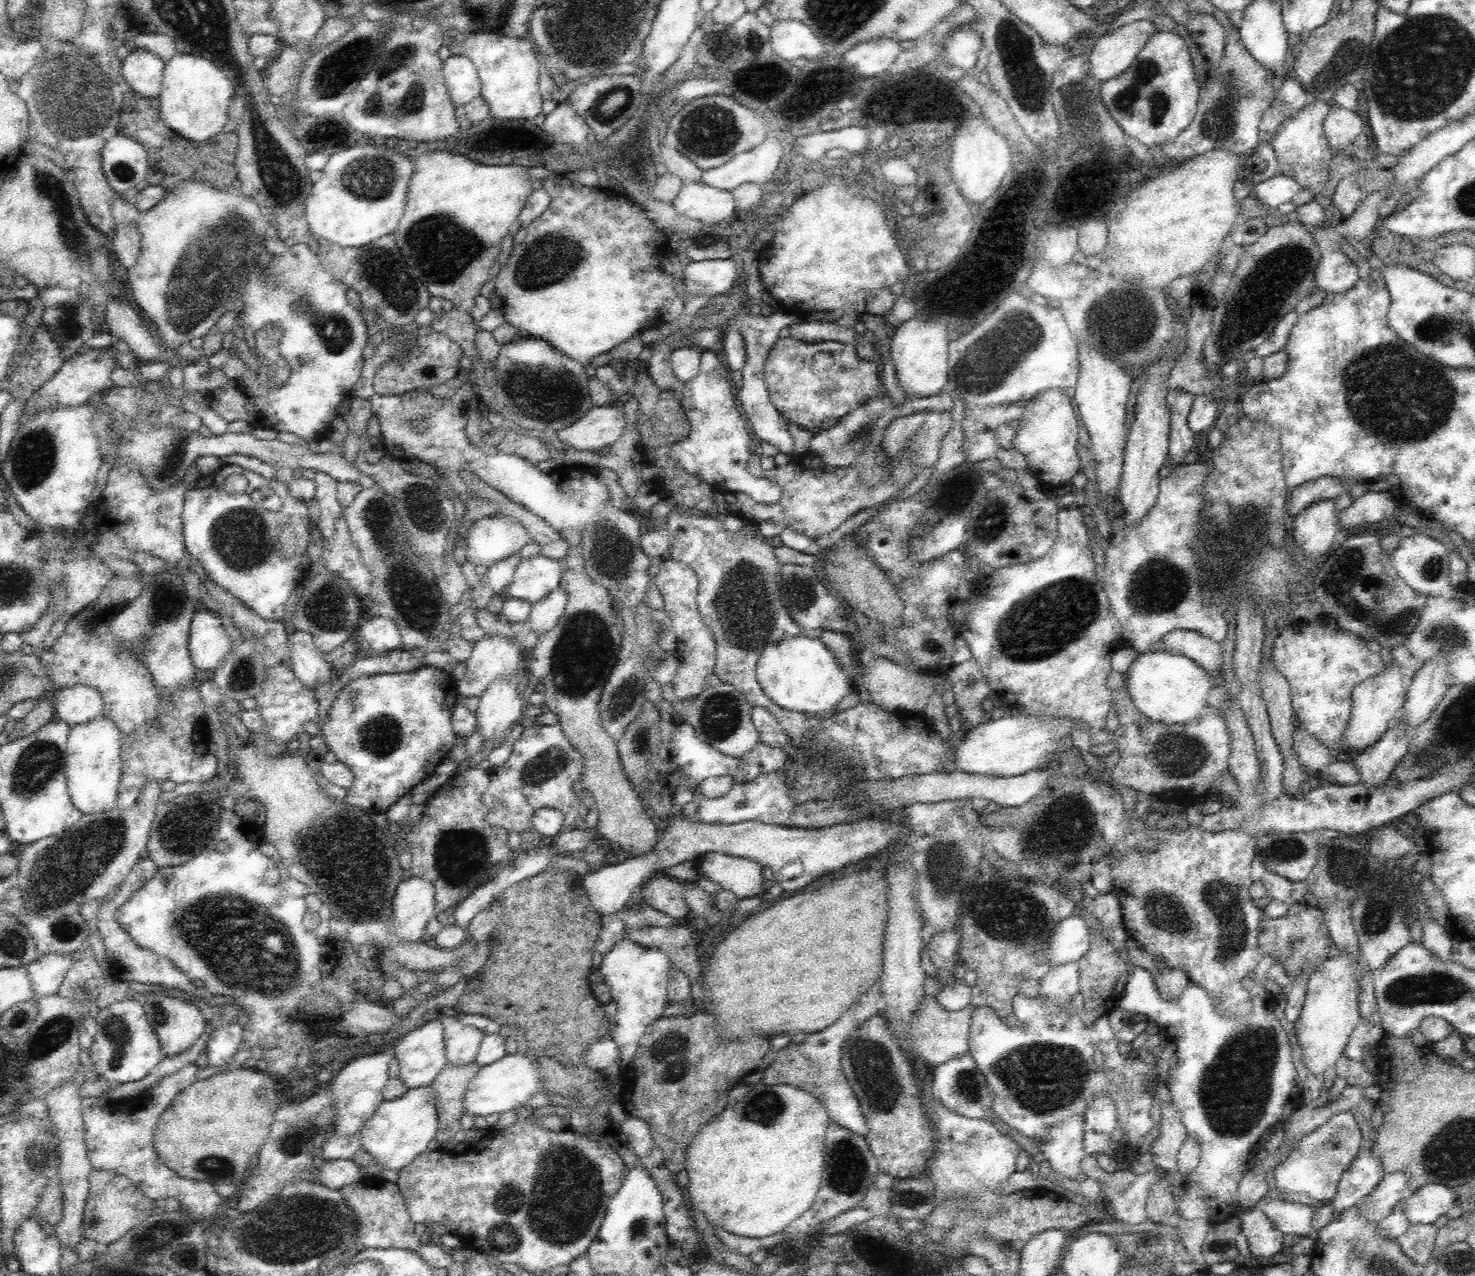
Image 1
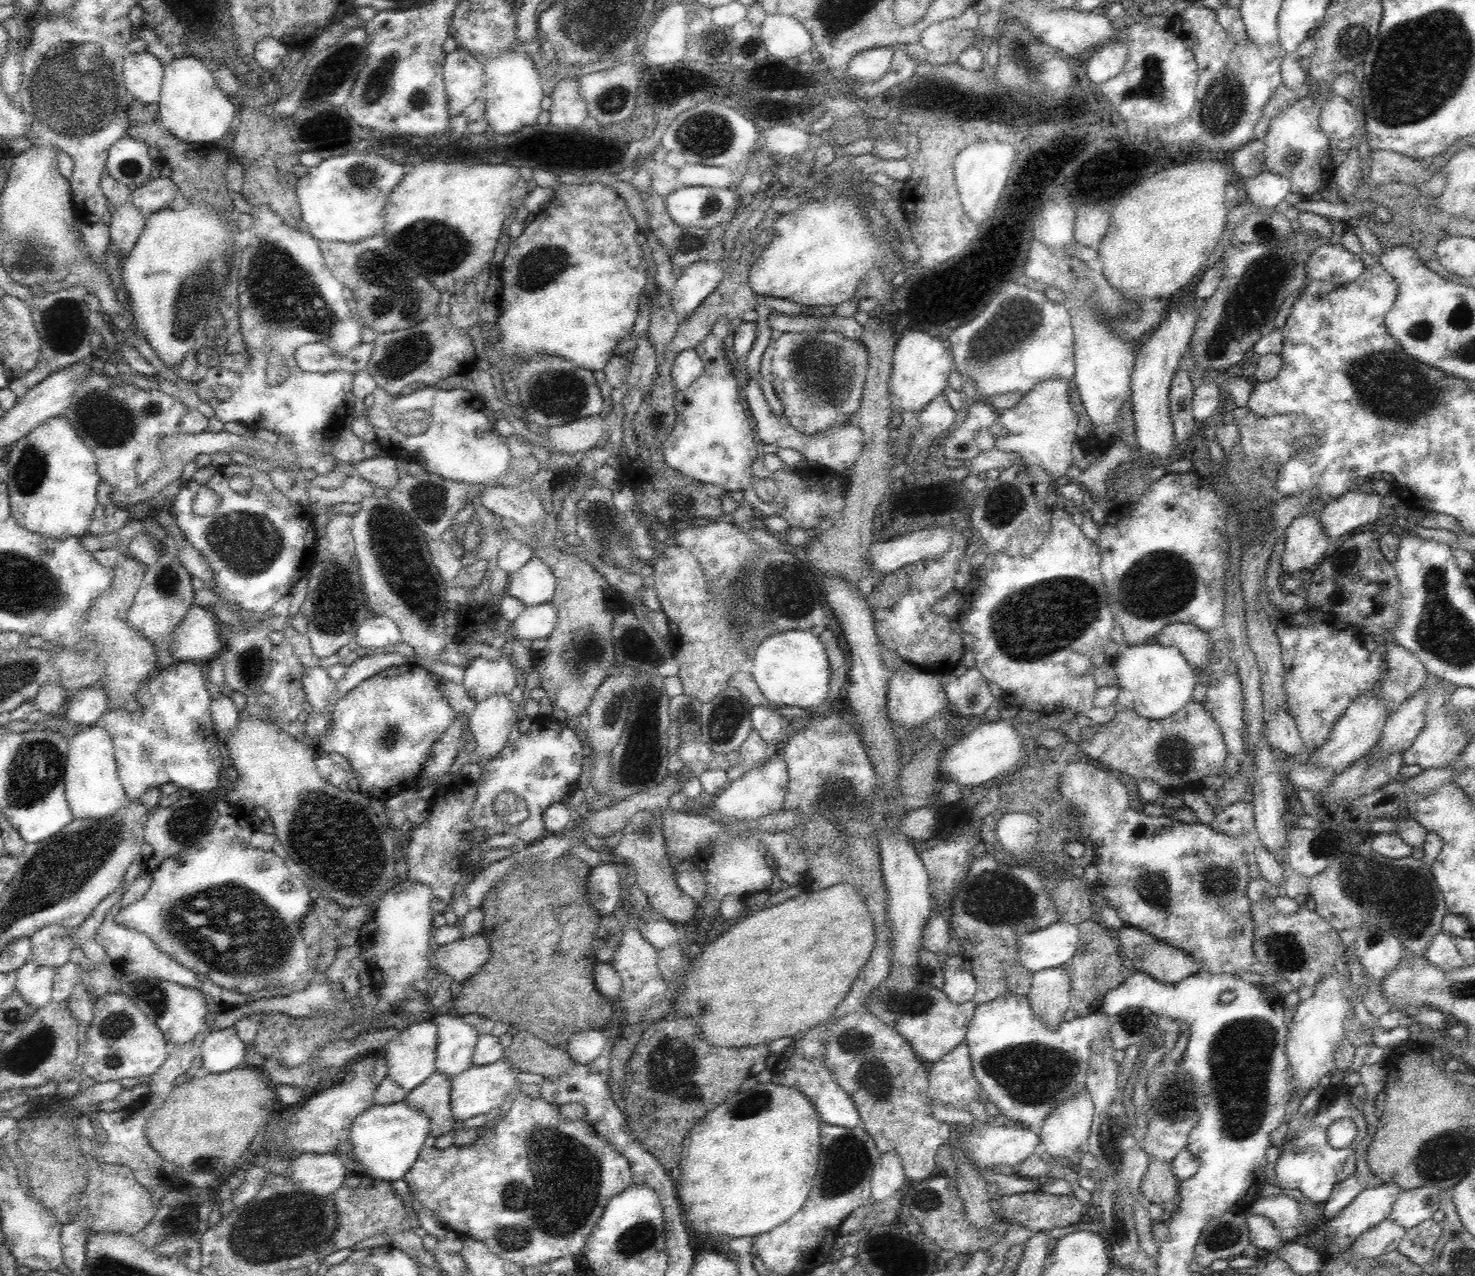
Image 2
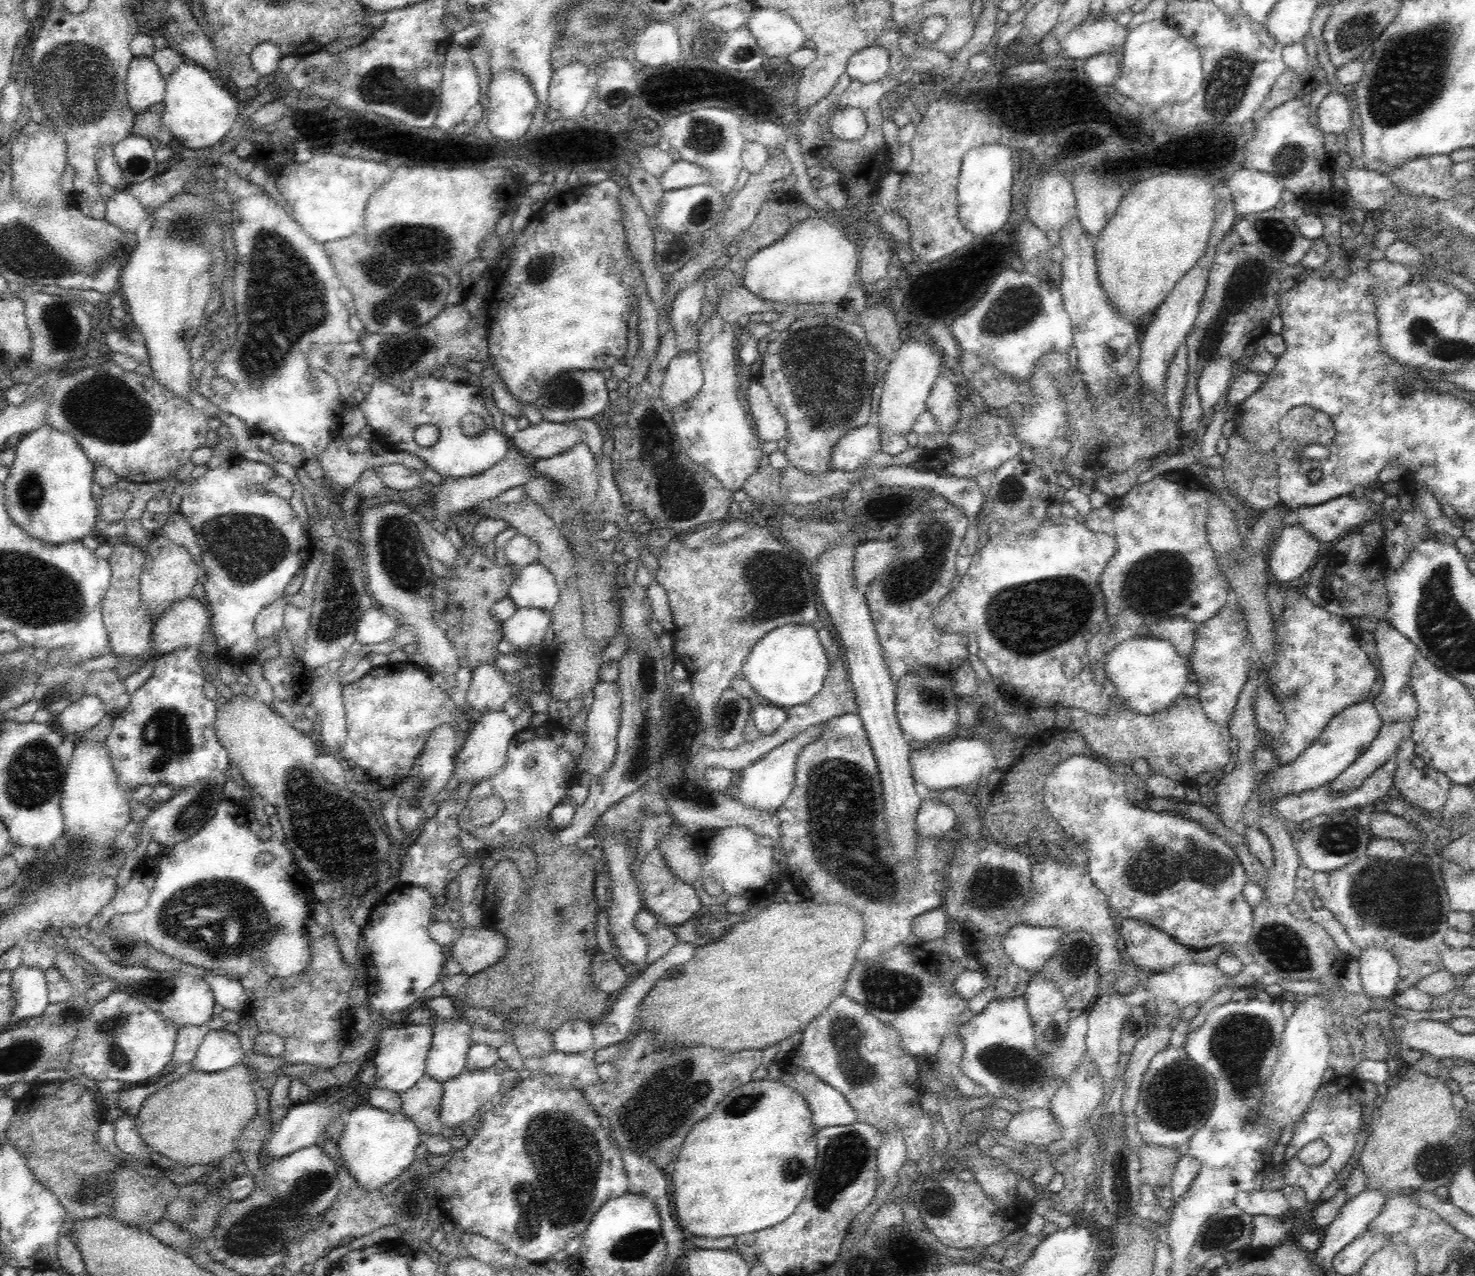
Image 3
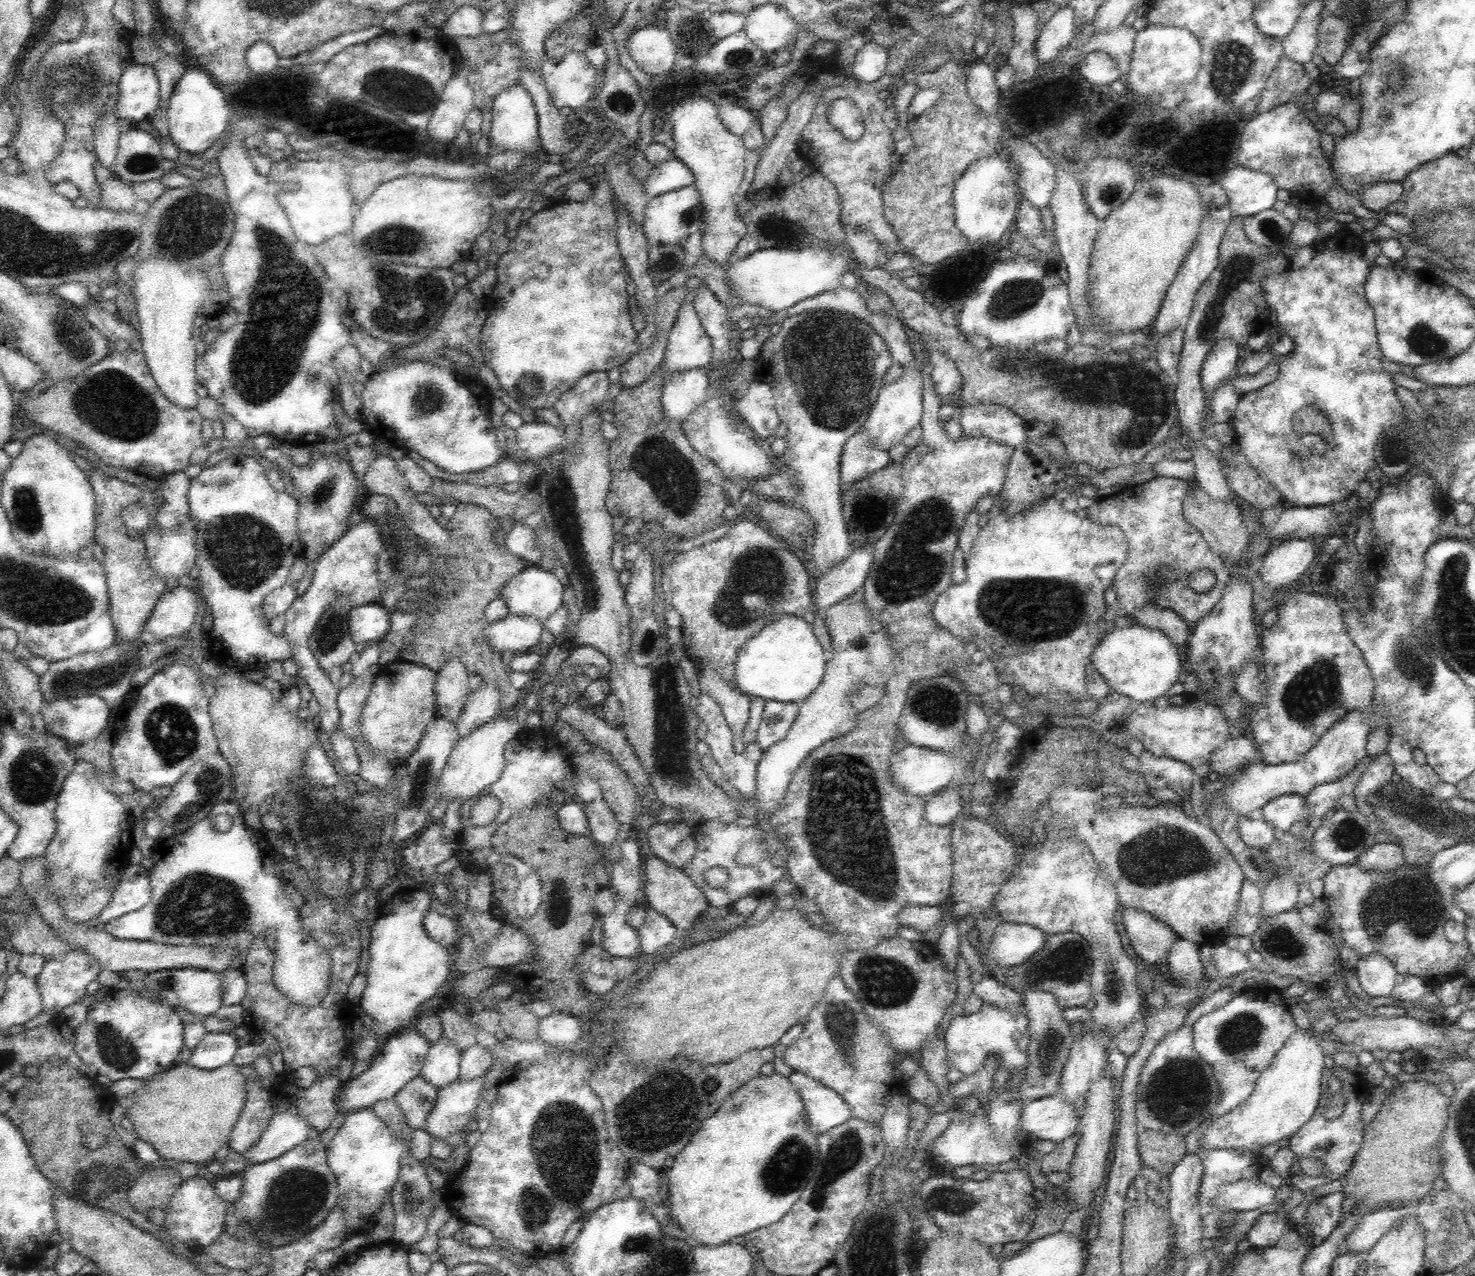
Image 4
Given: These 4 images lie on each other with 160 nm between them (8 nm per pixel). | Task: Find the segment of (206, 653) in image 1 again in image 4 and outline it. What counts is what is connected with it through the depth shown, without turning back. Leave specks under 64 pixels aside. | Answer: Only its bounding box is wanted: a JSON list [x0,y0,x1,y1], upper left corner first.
[138,585,198,645]

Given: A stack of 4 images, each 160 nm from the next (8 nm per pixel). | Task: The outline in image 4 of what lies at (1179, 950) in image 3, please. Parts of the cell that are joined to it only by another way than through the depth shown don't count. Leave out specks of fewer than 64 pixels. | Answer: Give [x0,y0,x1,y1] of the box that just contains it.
[1123,908,1179,962]

